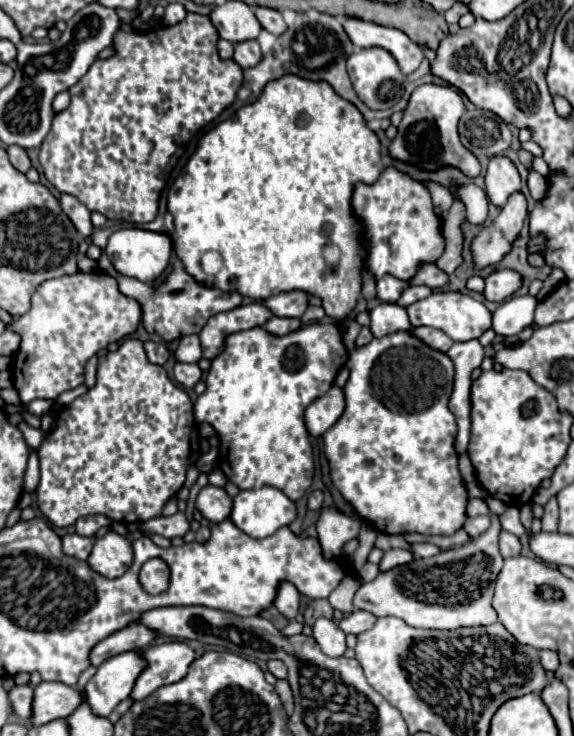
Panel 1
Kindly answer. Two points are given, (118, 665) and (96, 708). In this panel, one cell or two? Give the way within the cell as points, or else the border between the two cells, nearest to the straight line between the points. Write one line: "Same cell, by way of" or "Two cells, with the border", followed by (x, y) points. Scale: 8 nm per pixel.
Same cell, by way of (107, 707)

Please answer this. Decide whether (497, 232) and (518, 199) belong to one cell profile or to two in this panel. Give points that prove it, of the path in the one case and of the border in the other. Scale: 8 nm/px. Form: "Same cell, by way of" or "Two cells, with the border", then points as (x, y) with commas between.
Same cell, by way of (496, 231)

